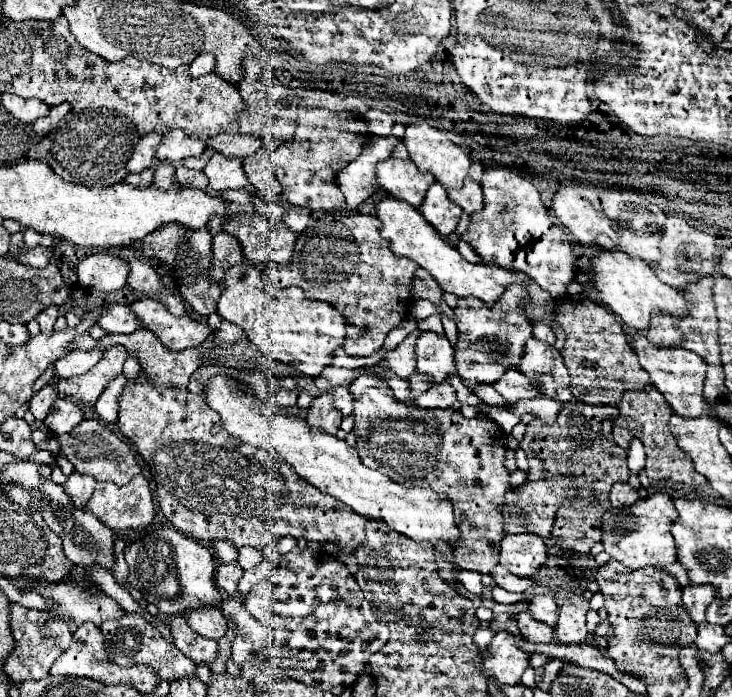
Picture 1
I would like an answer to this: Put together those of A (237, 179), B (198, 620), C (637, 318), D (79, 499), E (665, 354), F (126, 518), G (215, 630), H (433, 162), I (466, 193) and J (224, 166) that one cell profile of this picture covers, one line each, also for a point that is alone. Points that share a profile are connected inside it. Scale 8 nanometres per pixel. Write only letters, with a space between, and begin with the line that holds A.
A J
B G
C
D
E
F
H
I

